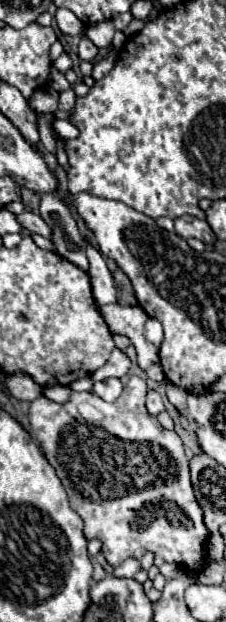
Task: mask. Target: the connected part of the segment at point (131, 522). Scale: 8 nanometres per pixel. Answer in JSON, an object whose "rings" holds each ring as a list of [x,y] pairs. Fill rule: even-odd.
{"rings":[[[133,375],[121,397],[113,403],[93,393],[75,391],[63,405],[39,397],[31,403],[29,421],[47,461],[55,469],[65,469],[69,453],[89,453],[89,459],[95,461],[89,481],[61,479],[61,483],[71,507],[85,523],[85,539],[99,539],[103,543],[101,551],[111,567],[119,567],[129,557],[141,559],[151,551],[157,567],[175,563],[195,575],[207,563],[209,529],[203,525],[203,511],[191,487],[183,443],[175,431],[163,429],[147,413],[145,393],[145,381]],[[105,441],[111,441],[107,451]],[[139,445],[145,447],[139,451]]]}

